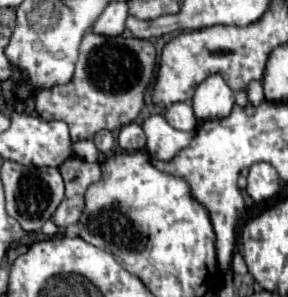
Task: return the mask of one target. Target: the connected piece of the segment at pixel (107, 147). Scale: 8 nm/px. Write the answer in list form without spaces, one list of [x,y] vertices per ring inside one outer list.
[[[100,130],[96,136],[94,136],[94,144],[100,152],[110,152],[112,146],[114,146],[114,138],[112,138],[112,132],[110,130]]]

